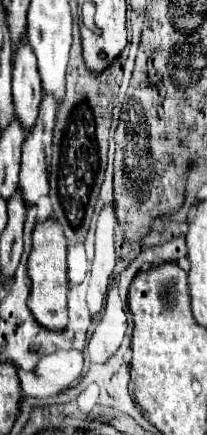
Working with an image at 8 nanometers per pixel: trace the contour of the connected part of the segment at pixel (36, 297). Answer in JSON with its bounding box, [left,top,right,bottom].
[27,219,67,331]

